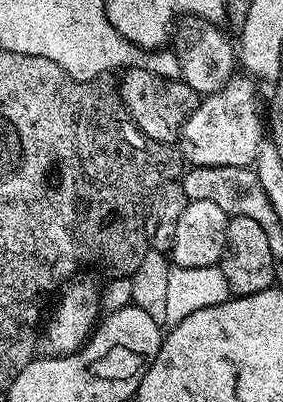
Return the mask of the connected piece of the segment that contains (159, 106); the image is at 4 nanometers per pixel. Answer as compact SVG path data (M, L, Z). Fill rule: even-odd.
M128 68L121 76L122 81L119 79L116 87L132 122L136 122L138 129L148 138L161 144L174 144L182 135L184 122L200 103L198 93L193 92L181 78L164 78L160 74L152 74L152 70L147 68Z

